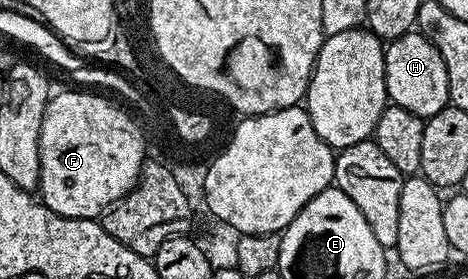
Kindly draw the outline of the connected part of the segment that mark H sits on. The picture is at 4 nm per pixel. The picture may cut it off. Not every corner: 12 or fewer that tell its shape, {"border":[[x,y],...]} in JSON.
{"border":[[417,30],[389,41],[389,103],[423,118],[448,107],[440,50]]}

